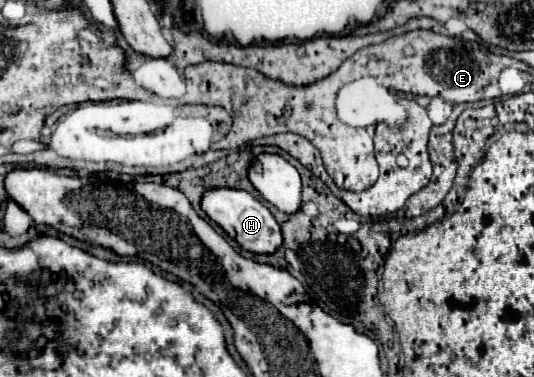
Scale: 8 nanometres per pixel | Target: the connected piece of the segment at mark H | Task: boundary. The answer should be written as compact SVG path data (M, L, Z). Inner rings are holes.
M209 189L203 195L203 211L217 223L221 229L239 243L241 249L257 253L257 255L271 255L283 247L283 233L281 225L275 221L271 211L261 205L255 197L241 189Z

